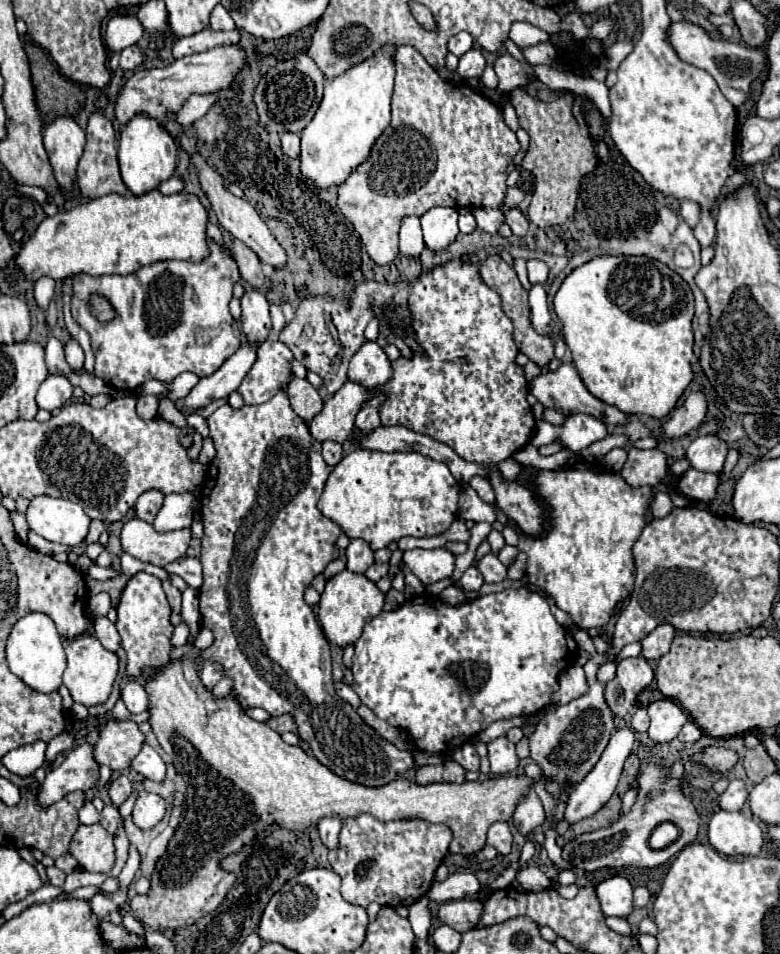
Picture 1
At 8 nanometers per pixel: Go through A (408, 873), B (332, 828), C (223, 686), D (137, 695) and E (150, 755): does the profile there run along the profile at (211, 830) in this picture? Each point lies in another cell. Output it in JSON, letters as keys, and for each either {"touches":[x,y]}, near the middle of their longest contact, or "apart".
{"A":{"touches":[406,819]},"B":{"touches":[330,816]},"C":{"touches":[217,698]},"D":{"touches":[147,695]},"E":{"touches":[161,752]}}

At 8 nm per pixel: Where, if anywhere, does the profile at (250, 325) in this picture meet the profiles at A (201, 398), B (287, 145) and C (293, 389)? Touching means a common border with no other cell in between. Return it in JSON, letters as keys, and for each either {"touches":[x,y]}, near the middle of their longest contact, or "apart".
{"A":{"touches":[251,342]},"B":"apart","C":"apart"}

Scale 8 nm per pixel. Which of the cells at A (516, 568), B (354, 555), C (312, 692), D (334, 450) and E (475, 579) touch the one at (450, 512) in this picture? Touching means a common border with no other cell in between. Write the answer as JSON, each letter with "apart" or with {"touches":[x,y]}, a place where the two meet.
{"A":"apart","B":{"touches":[365,541]},"C":{"touches":[320,510]},"D":{"touches":[336,463]},"E":"apart"}

